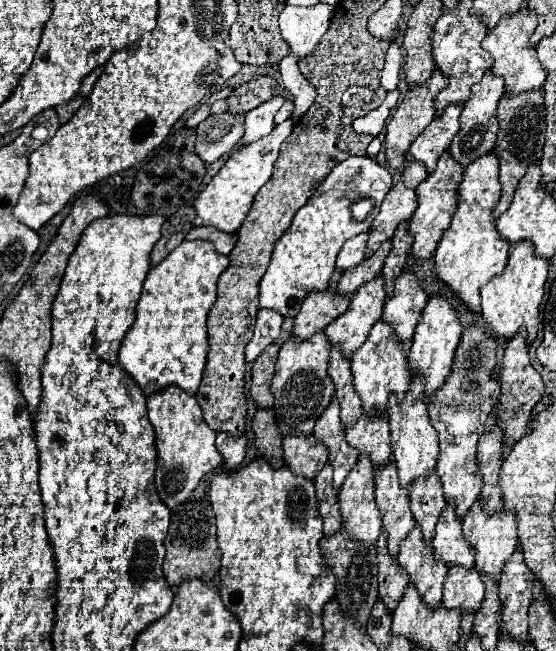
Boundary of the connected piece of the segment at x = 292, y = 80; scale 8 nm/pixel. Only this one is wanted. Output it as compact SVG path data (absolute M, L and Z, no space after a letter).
M286 56L278 62L278 70L282 76L282 82L286 86L286 90L294 96L294 112L292 112L292 120L298 120L314 102L316 98L316 88L312 88L312 84L302 76L302 72L298 70L298 60L294 56Z

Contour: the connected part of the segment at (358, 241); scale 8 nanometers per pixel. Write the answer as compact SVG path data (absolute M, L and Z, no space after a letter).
M358 234L352 240L346 240L346 244L342 246L342 250L338 252L338 258L336 258L338 272L346 272L364 260L366 240L368 240L368 234Z

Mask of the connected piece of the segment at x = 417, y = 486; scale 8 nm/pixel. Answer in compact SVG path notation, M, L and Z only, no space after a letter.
M436 472L414 480L414 484L410 488L410 510L414 514L416 524L420 526L422 534L424 534L426 544L432 544L434 528L438 524L438 518L440 518L440 512L444 510L444 506L446 506L444 492L440 488L440 480L438 480Z

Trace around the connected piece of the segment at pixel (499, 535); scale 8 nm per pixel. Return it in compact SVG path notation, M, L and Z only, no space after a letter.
M474 502L472 508L468 510L468 514L462 520L462 530L464 530L464 538L468 540L468 544L472 544L472 548L476 550L476 570L498 582L500 576L502 576L504 564L512 558L512 554L516 552L516 546L518 546L514 514L496 512L494 516L486 516L480 510L480 504Z

